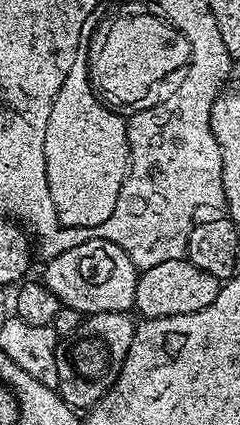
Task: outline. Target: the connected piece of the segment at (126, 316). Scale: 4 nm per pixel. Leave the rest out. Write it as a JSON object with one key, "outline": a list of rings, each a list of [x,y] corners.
{"outline":[[[92,313],[84,316],[81,327],[77,327],[73,336],[60,340],[57,347],[57,392],[72,409],[90,409],[115,385],[125,355],[129,355],[136,324],[131,313]]]}

